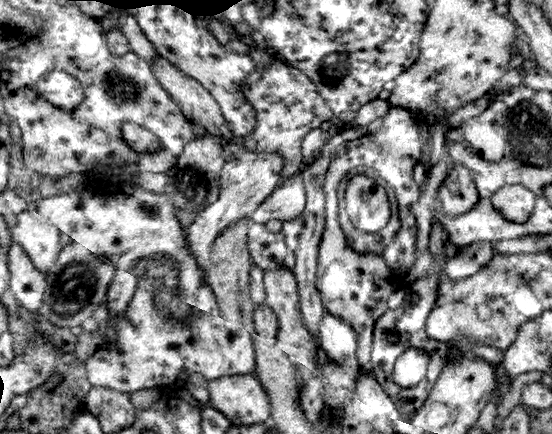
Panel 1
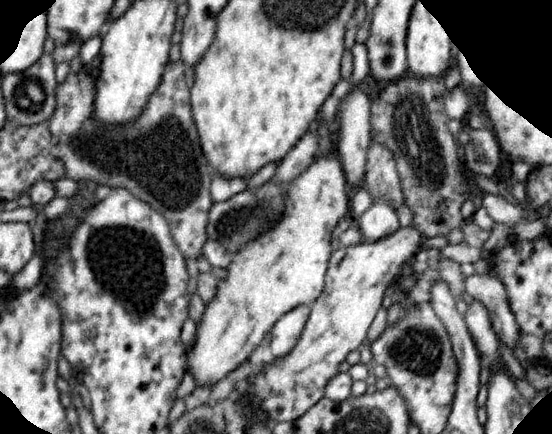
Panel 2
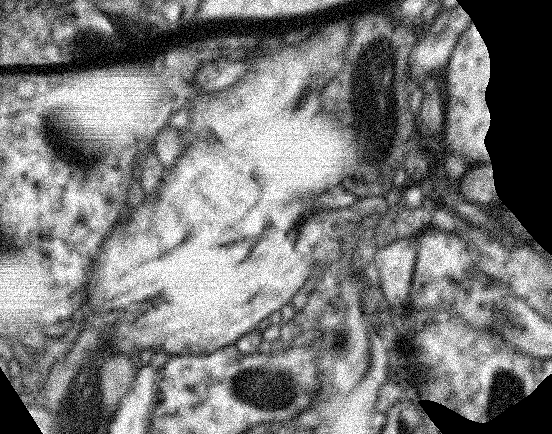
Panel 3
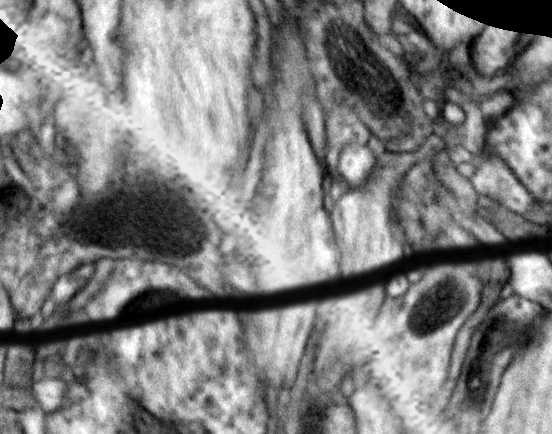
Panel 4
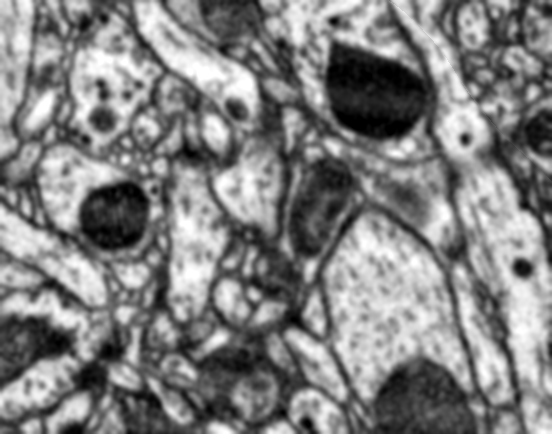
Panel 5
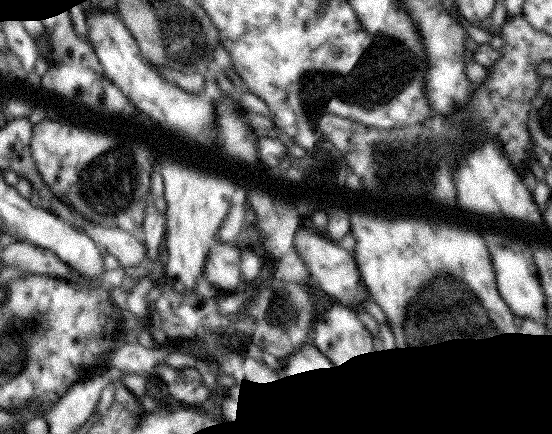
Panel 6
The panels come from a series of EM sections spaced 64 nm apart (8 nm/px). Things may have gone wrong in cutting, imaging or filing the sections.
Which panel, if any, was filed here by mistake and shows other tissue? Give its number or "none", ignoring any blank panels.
1

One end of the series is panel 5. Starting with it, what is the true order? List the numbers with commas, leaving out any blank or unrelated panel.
5, 6, 2, 4, 3

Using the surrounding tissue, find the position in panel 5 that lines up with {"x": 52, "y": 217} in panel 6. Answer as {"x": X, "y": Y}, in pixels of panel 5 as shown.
{"x": 55, "y": 243}

